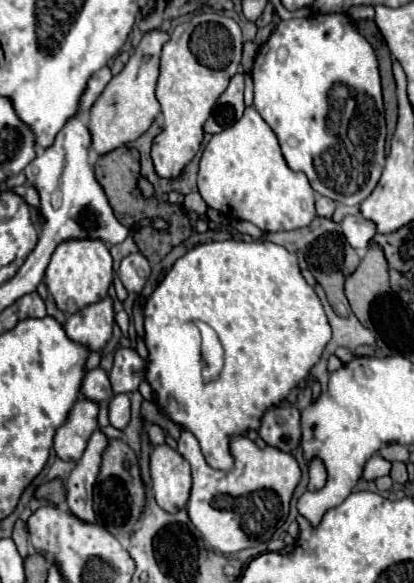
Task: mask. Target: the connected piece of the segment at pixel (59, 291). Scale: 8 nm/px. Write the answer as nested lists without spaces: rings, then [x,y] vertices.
[[[93,239],[63,241],[51,255],[43,281],[49,289],[49,293],[53,295],[57,307],[61,311],[75,313],[91,303],[101,301],[103,297],[107,297],[109,283],[113,281],[111,253],[103,241],[93,241]]]

